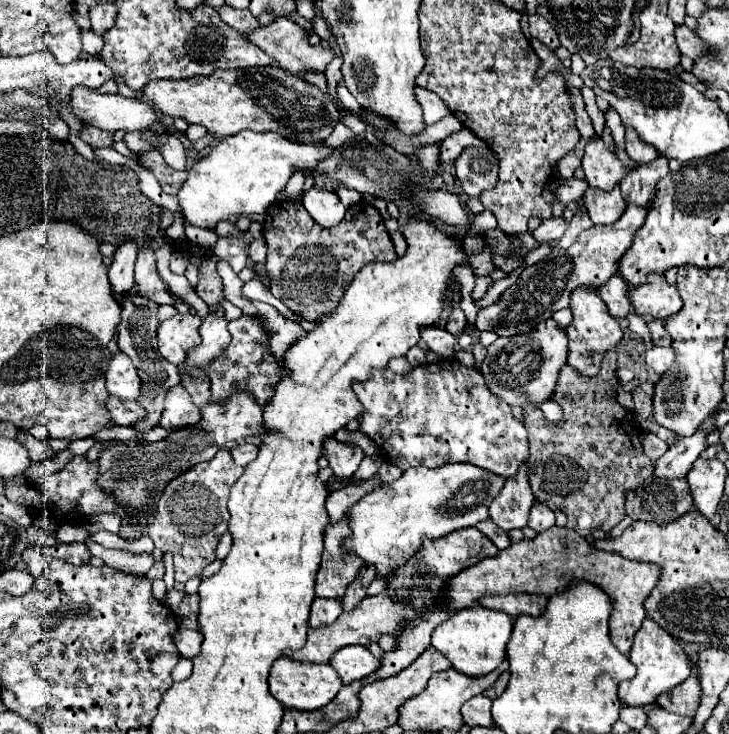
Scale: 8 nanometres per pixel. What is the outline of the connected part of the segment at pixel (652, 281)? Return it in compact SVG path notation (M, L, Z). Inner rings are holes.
M648 274L648 280L630 290L634 312L646 320L666 320L682 308L676 286L670 286L662 274Z

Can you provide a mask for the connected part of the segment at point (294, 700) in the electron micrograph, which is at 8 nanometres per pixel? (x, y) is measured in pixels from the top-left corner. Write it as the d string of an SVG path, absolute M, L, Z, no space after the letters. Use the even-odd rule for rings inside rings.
M278 658L274 662L268 684L272 696L280 700L284 708L292 708L292 710L318 710L326 706L342 688L340 676L330 664L306 664L292 658Z

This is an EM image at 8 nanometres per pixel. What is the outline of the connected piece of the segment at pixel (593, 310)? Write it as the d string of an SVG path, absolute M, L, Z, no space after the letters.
M574 290L570 298L570 308L574 312L572 324L566 328L568 330L568 340L570 340L570 352L566 364L572 366L582 378L592 378L600 372L602 358L608 350L614 350L614 346L622 340L622 328L618 320L614 320L608 314L608 308L604 300L594 292L594 290Z

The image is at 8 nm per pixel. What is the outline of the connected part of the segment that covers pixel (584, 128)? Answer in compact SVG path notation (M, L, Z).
M576 88L570 90L570 98L572 98L572 106L574 106L574 112L576 112L576 126L578 126L578 132L582 138L592 138L594 136L594 128L592 128L592 122L590 122L590 116L586 114L584 110L584 102L582 102L582 96Z

